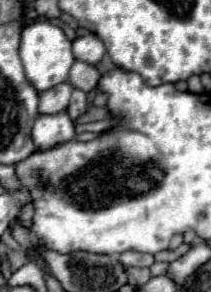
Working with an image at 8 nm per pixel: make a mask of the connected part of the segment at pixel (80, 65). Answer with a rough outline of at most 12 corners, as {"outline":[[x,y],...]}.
{"outline":[[74,62],[70,84],[82,92],[98,86],[100,72],[86,62]]}

